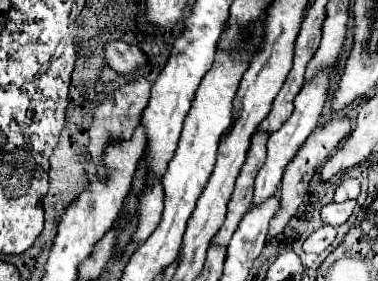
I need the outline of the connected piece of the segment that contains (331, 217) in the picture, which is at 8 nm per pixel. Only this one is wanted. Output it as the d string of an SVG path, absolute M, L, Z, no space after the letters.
M344 201L344 203L328 203L322 207L322 221L326 225L332 225L332 227L338 227L342 223L348 221L348 217L352 215L354 211L354 205L356 201Z

